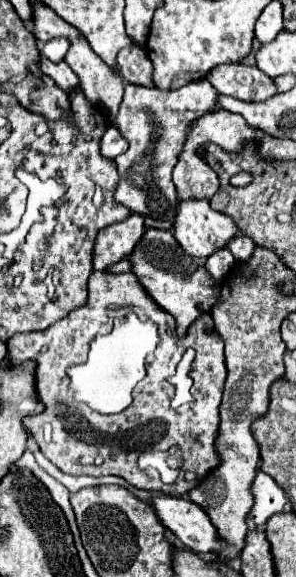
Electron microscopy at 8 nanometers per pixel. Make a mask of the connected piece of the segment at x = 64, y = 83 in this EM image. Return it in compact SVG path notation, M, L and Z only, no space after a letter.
M40 56L40 72L50 76L64 92L72 92L78 88L78 76L70 70L70 66L64 60L54 64L46 56Z

